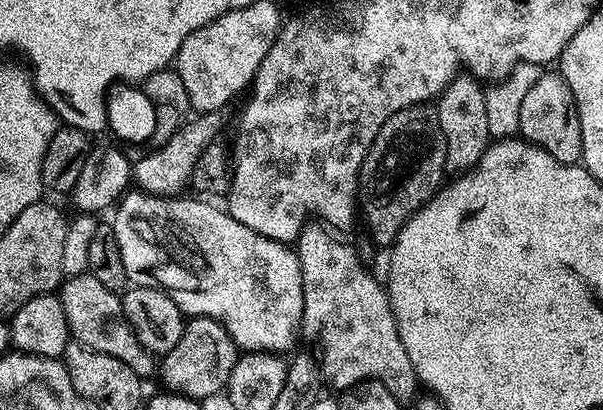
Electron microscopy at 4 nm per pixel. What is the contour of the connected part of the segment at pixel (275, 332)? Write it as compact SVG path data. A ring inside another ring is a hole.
M129 191L121 198L111 224L115 239L119 239L119 253L123 255L123 267L127 267L130 282L156 285L168 291L181 312L189 317L215 319L231 335L238 350L288 354L294 348L297 328L300 330L303 325L303 279L296 252L288 244L272 241L251 231L251 227L243 227L222 206L220 209L212 205L209 202L212 200L185 196L155 197L144 191Z

